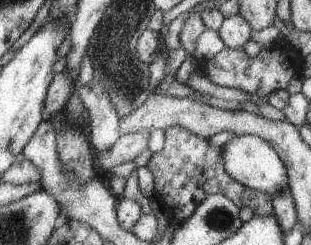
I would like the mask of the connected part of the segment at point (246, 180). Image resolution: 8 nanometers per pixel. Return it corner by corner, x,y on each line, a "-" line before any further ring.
234,135
233,139
223,146
222,156
226,162
227,174
245,187
262,191
273,198
278,193
287,191
290,186
289,168
285,160
263,138
254,135

